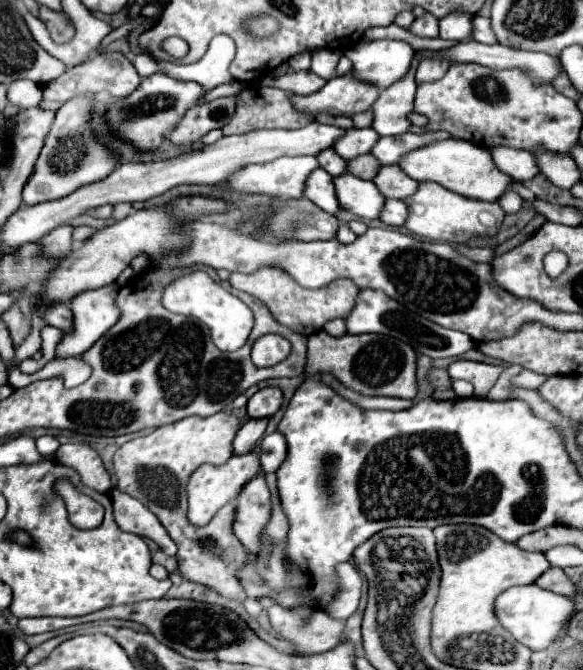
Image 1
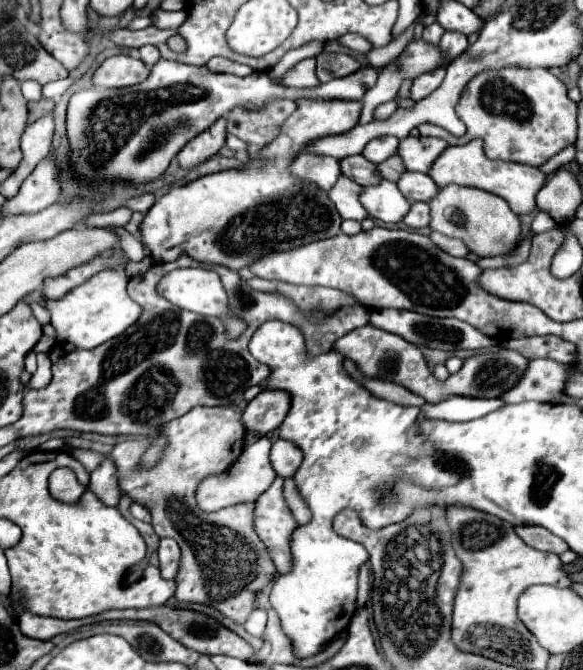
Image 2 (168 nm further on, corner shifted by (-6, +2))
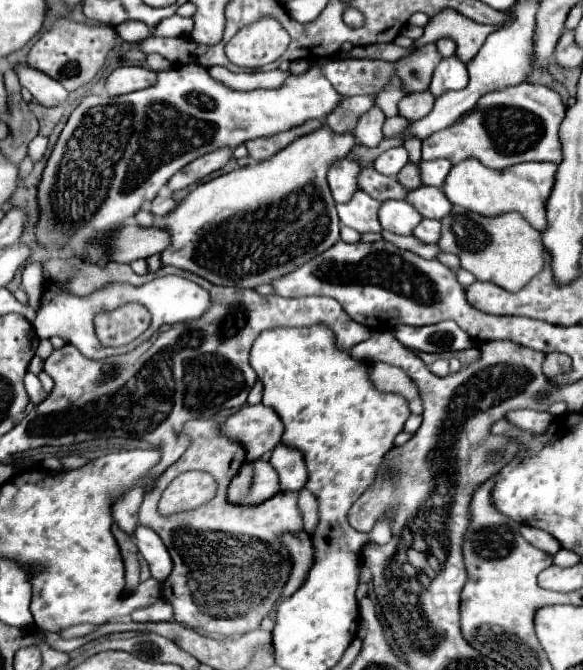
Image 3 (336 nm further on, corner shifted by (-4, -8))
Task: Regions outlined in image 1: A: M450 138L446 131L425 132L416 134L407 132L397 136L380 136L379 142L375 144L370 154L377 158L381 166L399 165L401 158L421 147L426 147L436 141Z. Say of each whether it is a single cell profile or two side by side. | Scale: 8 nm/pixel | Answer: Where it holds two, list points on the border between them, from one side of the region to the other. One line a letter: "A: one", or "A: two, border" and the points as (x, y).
A: one

